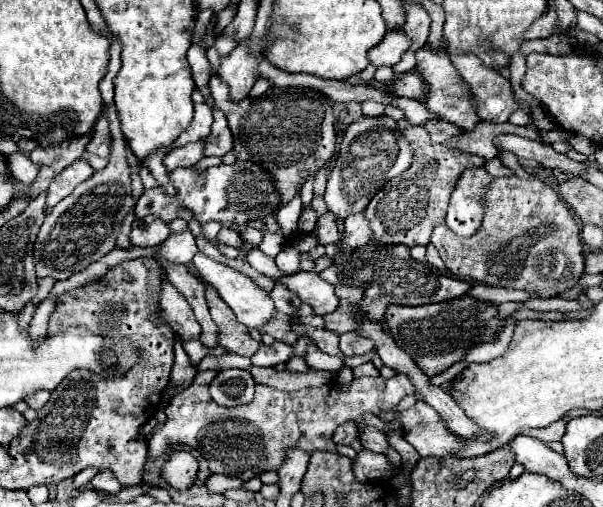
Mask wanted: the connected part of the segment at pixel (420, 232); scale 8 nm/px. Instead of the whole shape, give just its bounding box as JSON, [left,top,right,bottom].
[365,122,485,246]

